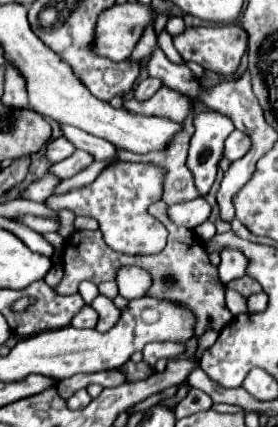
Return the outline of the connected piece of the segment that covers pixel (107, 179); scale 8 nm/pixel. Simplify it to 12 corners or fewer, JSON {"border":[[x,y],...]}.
{"border":[[106,167],[90,185],[52,195],[52,211],[94,217],[104,241],[128,255],[166,247],[148,213],[166,169]]}

